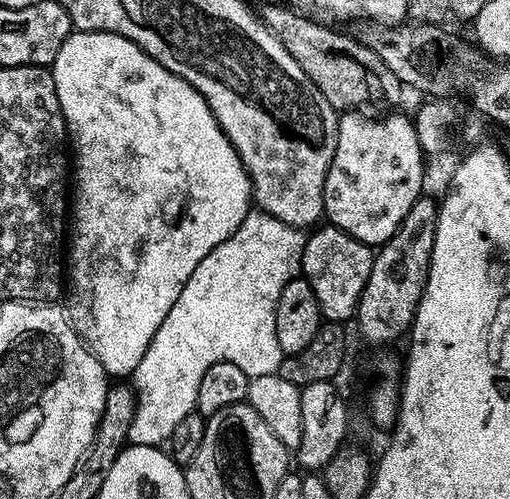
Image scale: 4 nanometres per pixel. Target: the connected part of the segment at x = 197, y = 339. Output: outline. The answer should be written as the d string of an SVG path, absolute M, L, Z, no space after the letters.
M254 209L244 217L228 241L216 245L216 249L196 265L196 273L188 277L180 297L176 297L176 305L172 305L160 329L156 329L156 337L152 337L140 365L134 370L132 386L138 404L128 429L131 444L145 447L165 444L176 424L196 410L200 377L220 361L240 365L240 369L251 377L277 372L284 356L280 341L276 341L276 301L280 301L284 285L299 278L306 240L307 236L299 228L272 217L267 211Z

